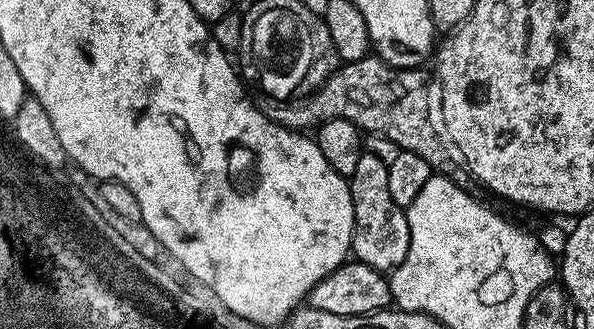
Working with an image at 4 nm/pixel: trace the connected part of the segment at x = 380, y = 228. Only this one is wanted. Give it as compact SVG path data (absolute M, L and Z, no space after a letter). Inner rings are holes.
M363 152L359 165L348 178L351 204L353 205L353 245L354 259L382 272L392 272L407 256L411 244L409 221L405 215L406 207L395 204L391 196L391 184L387 180L389 164L379 160L379 156Z

